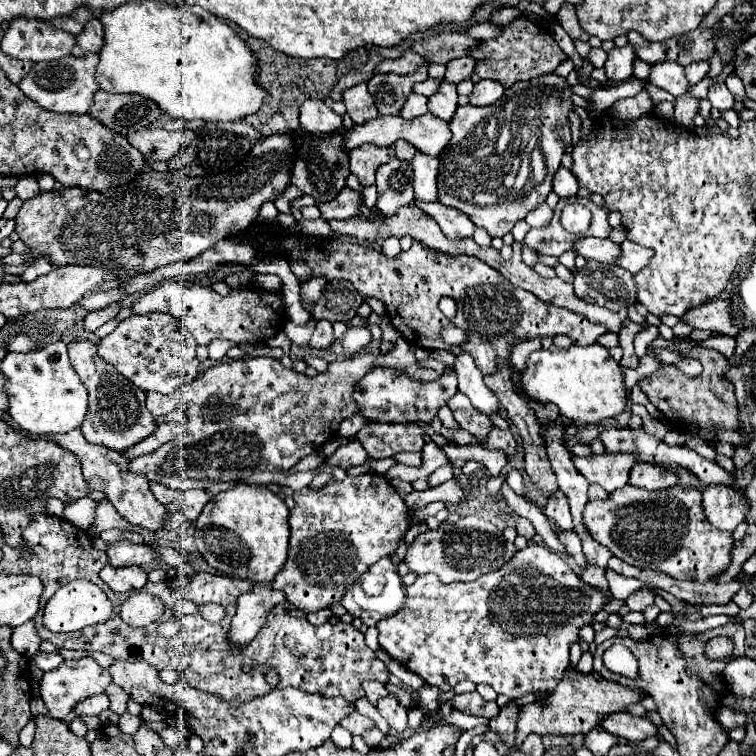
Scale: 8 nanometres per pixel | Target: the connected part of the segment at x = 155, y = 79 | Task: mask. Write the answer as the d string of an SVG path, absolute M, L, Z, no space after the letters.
M131 1L101 13L105 43L95 71L97 85L107 93L137 93L149 97L163 113L183 121L235 121L253 115L263 105L267 91L257 83L257 59L235 29L205 9L167 5L161 1Z

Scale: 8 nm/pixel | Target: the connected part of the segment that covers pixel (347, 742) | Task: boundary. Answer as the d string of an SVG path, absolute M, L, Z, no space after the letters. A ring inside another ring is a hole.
M337 725L337 727L333 729L331 739L333 739L333 743L339 745L339 747L351 747L351 733L345 731L341 725Z

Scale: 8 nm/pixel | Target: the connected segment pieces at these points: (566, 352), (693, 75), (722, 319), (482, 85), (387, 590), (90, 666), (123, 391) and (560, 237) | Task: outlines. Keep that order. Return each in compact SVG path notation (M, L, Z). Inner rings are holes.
M597 343L587 347L573 345L569 349L551 345L549 349L533 351L525 363L527 367L519 371L521 391L537 403L553 403L565 421L601 423L625 409L627 395L621 367L609 357L609 351Z
M697 61L697 63L691 63L685 67L685 77L689 79L689 85L695 85L699 83L709 71L709 63L707 61Z
M711 299L701 307L693 307L693 311L687 311L681 321L693 329L721 331L729 337L735 337L739 333L731 321L731 303L723 299Z
M481 79L481 81L475 85L473 93L469 95L469 103L471 103L471 105L479 105L479 107L483 107L483 105L493 105L497 99L503 97L503 93L505 93L505 89L503 89L499 83L495 83L495 81L491 81L491 79Z
M379 559L373 567L385 567L385 587L379 595L369 597L363 589L361 589L361 581L357 579L357 583L353 583L353 587L349 587L349 591L345 591L345 599L341 599L341 605L345 607L345 611L357 619L361 619L367 627L369 623L377 623L383 617L389 617L393 613L397 613L397 609L403 607L405 603L405 585L397 573L397 569L391 565L391 559Z
M83 657L83 659L77 659L77 661L63 661L61 667L43 673L39 689L41 689L41 699L43 699L49 715L63 719L79 701L83 701L91 695L105 693L109 683L111 683L109 671L99 667L99 663L93 657Z
M81 339L71 341L69 359L89 391L89 415L85 415L85 423L81 423L81 433L89 443L111 447L113 451L125 451L155 431L157 423L145 407L145 393L123 375L117 375L115 367L101 363L95 343Z
M561 201L555 209L553 209L553 219L547 227L541 229L531 229L525 237L525 245L529 245L533 251L543 253L543 255L555 255L559 257L563 251L573 247L573 241L579 235L571 235L561 227L561 209L563 209L565 201Z

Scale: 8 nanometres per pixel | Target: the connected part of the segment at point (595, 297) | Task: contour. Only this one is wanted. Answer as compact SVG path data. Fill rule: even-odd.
M587 261L587 265L575 275L573 281L573 291L577 297L585 299L585 303L593 303L597 307L605 307L609 311L621 311L627 305L637 301L637 289L633 275L621 267L609 267L609 263L593 263Z

